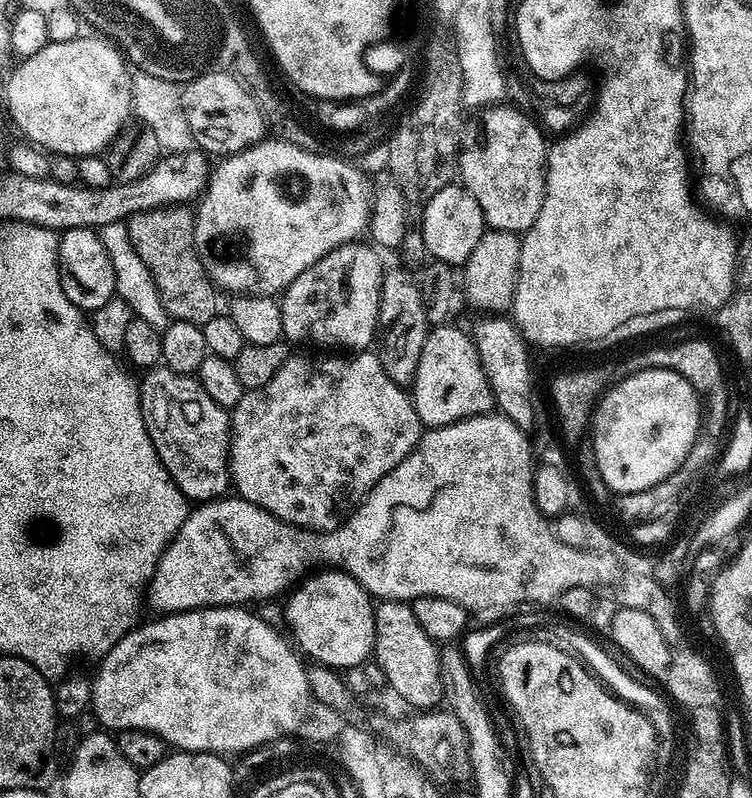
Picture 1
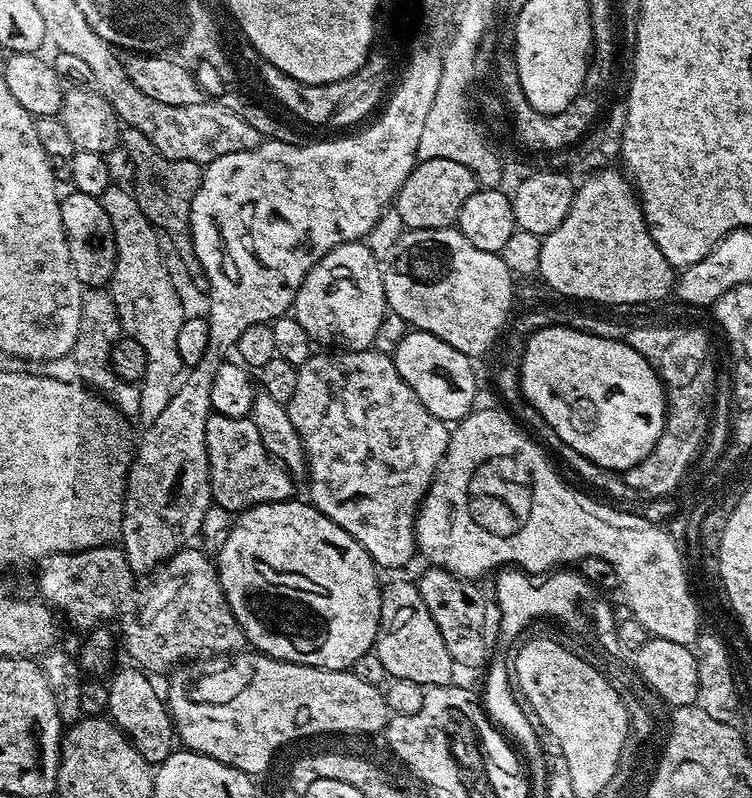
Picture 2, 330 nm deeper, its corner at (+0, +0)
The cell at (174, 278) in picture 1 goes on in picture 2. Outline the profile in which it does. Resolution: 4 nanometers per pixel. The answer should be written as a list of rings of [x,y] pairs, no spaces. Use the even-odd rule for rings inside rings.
[[[130,127],[123,129],[122,147],[129,155],[130,162],[133,163],[134,183],[136,182],[134,195],[138,206],[141,207],[142,214],[146,214],[152,227],[162,233],[165,241],[168,239],[176,247],[174,256],[181,260],[194,284],[196,286],[203,285],[205,283],[204,271],[198,262],[198,254],[194,250],[192,223],[190,222],[194,194],[198,194],[200,185],[201,165],[185,160],[166,158],[152,145],[150,138],[146,138],[146,134]]]

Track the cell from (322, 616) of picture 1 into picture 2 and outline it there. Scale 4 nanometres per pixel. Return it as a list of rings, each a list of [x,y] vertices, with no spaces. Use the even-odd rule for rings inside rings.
[[[299,498],[279,500],[273,504],[259,504],[239,513],[235,517],[230,530],[230,538],[226,538],[226,546],[222,546],[222,550],[218,553],[218,571],[226,602],[238,622],[238,626],[242,626],[245,641],[255,651],[262,652],[275,660],[285,660],[291,664],[305,664],[306,666],[314,666],[322,670],[334,670],[335,672],[351,669],[352,664],[358,662],[358,658],[362,658],[362,654],[373,651],[376,635],[380,629],[382,584],[381,581],[376,581],[378,569],[366,554],[363,546],[353,536],[346,534],[346,530],[342,530],[342,526],[338,526],[338,522],[326,518],[326,514],[318,511],[311,502],[304,501],[303,504]]]

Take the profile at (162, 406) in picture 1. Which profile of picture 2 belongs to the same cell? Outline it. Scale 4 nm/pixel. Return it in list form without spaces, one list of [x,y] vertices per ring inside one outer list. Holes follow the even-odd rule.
[[[212,414],[206,422],[206,450],[209,454],[212,498],[218,506],[239,514],[259,504],[293,499],[294,480],[283,465],[267,452],[255,419]]]

